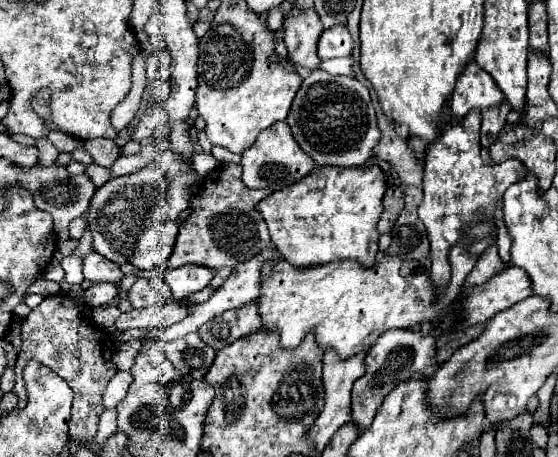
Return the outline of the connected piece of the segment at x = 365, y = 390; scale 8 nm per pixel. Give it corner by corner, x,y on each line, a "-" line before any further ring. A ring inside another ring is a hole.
390,329
388,333
384,333
384,337
380,337
380,341
376,341
376,345
372,345
372,349
366,353
366,359
364,359
366,373
360,379
356,379
352,387
352,423
360,431
370,427
382,399
392,389
396,389
400,381
410,379
414,373
420,373
424,379
436,373
440,365
436,361
434,337
436,333
422,335
414,331
404,331
404,329

